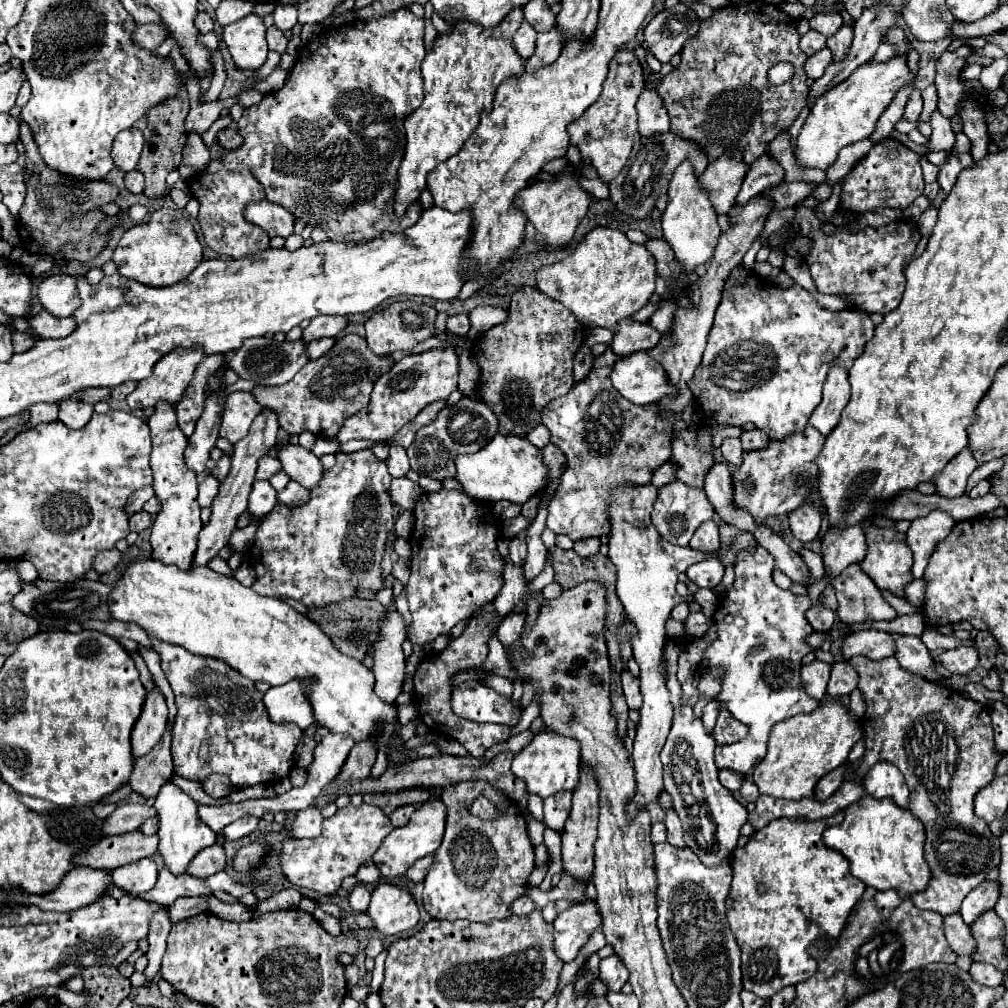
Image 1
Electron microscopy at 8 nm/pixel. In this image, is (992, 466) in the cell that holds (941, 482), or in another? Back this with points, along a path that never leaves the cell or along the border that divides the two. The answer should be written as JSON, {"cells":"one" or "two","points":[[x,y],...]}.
{"cells":"two","points":[[965,494],[967,480],[970,477],[970,475],[972,475],[972,473],[976,470],[979,464]]}

